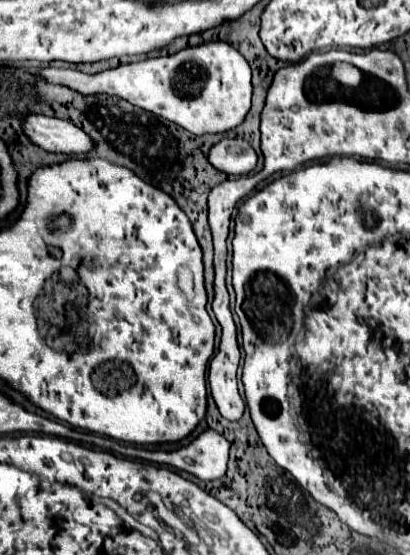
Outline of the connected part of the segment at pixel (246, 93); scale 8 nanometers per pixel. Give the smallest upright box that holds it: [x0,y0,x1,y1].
[36,41,252,135]

